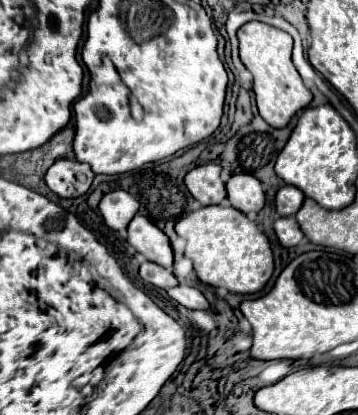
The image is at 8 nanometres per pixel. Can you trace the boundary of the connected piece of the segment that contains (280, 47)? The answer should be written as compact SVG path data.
M250 21L238 29L238 41L240 59L246 65L246 69L254 75L254 93L260 117L270 127L286 127L288 121L300 109L308 107L312 101L312 93L306 89L302 77L296 73L296 67L292 65L292 37L272 25Z

